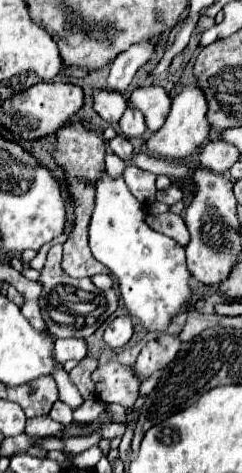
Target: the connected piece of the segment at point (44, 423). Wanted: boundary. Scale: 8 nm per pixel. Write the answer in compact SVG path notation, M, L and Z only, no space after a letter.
M41 416L41 418L31 418L31 420L27 420L25 434L27 434L27 436L35 436L35 438L57 436L59 440L65 440L63 426L61 426L59 422L53 422L49 416Z

